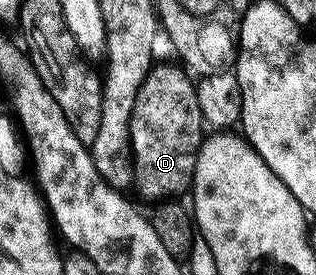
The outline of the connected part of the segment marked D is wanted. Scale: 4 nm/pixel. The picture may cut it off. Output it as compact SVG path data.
M160 61L152 65L137 92L131 117L131 157L135 164L134 189L152 200L179 196L192 185L199 148L205 141L205 121L198 106L196 83L192 75L182 65L173 66L170 61Z

